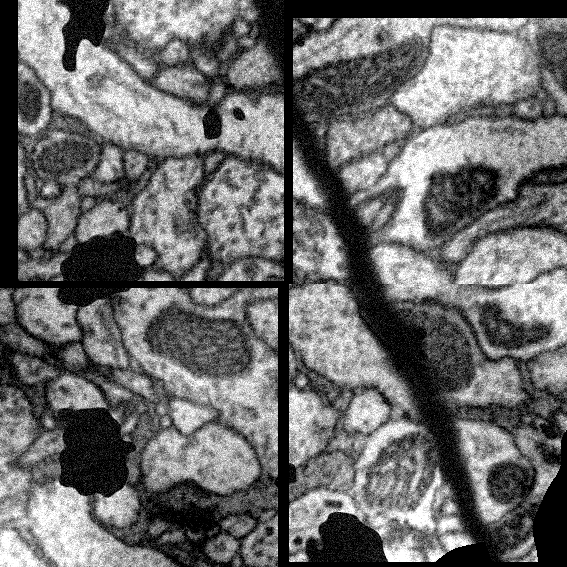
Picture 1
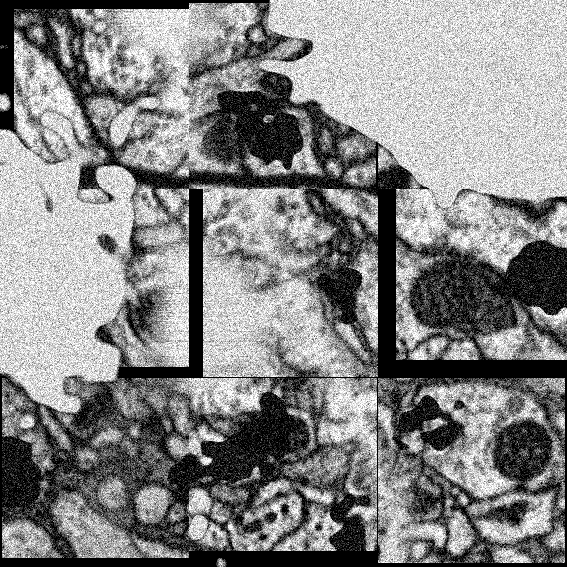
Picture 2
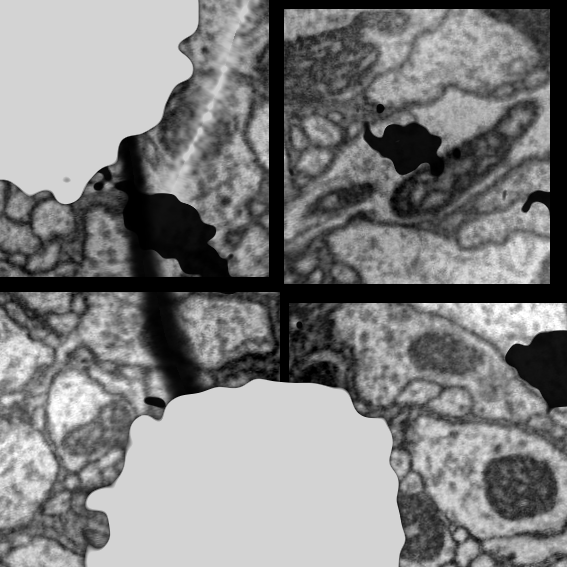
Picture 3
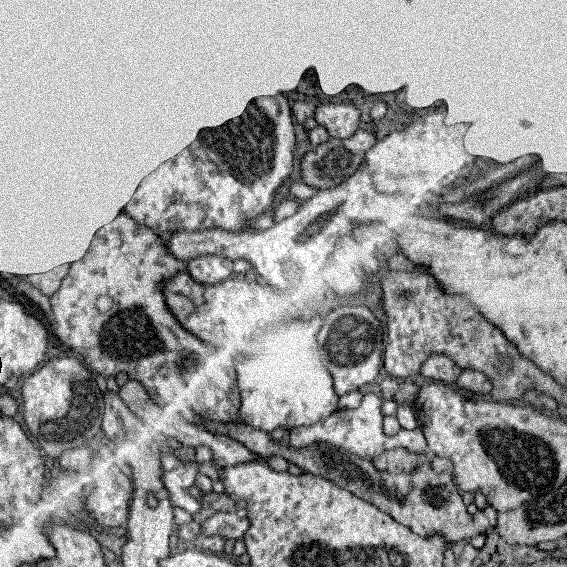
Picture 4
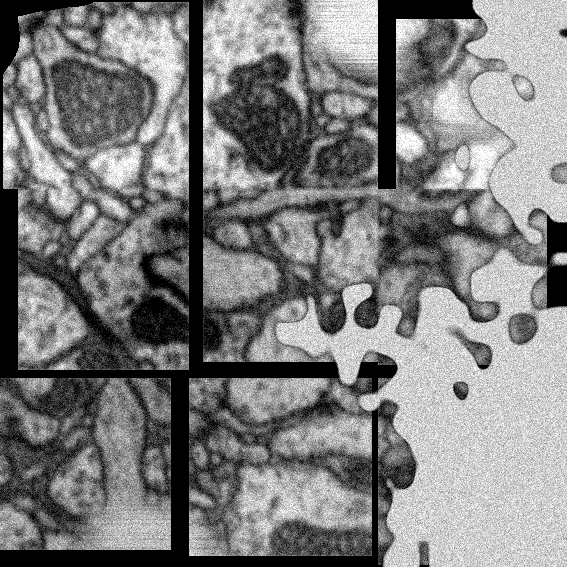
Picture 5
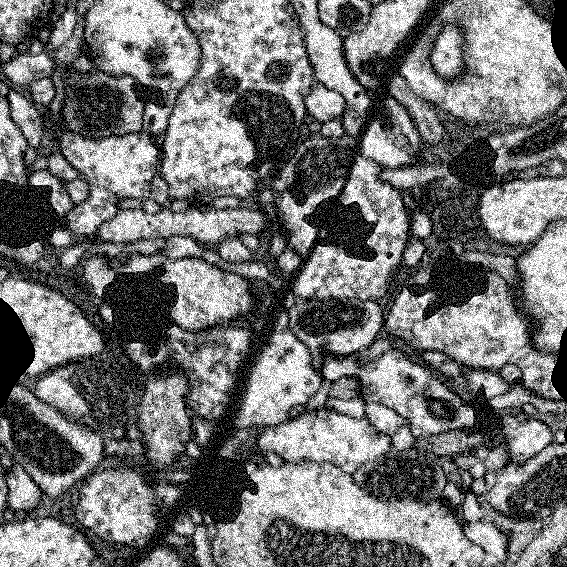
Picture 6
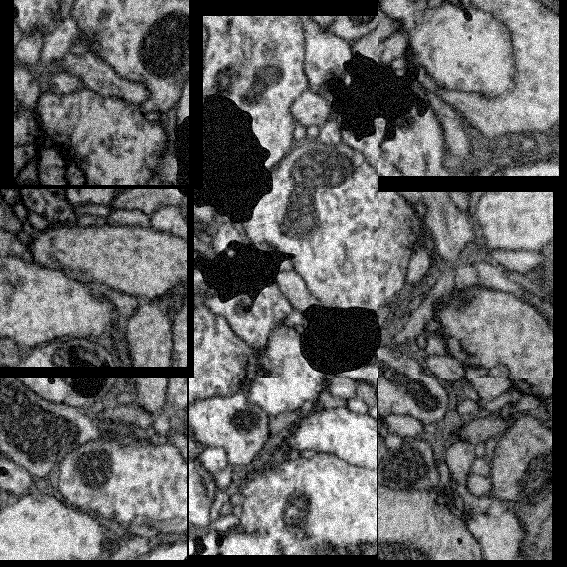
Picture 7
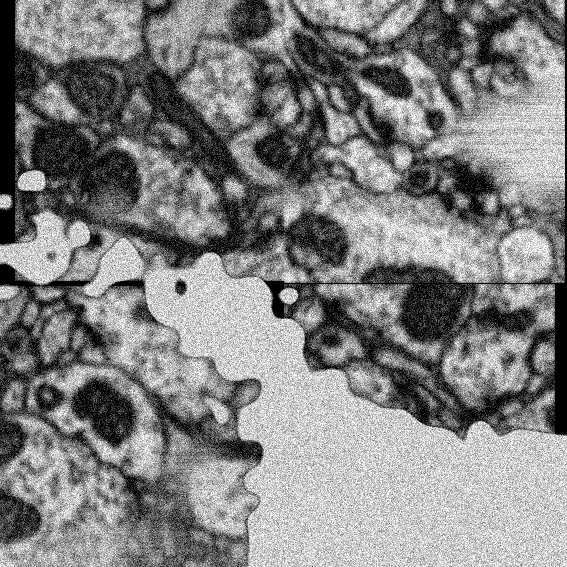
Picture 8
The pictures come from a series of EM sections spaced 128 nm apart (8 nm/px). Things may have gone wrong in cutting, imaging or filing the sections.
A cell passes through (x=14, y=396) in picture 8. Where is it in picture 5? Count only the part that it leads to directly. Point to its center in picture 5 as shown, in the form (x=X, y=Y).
(x=335, y=126)

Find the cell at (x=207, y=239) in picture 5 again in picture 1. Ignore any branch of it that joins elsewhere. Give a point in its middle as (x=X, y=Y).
(x=319, y=318)

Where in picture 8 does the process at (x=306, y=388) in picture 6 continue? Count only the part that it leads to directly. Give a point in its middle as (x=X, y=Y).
(x=286, y=110)

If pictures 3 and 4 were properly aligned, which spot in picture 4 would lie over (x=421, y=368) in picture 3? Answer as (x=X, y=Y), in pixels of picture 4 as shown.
(x=432, y=347)

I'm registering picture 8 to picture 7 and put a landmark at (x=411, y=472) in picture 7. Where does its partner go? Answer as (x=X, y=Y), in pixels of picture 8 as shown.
(x=425, y=194)

